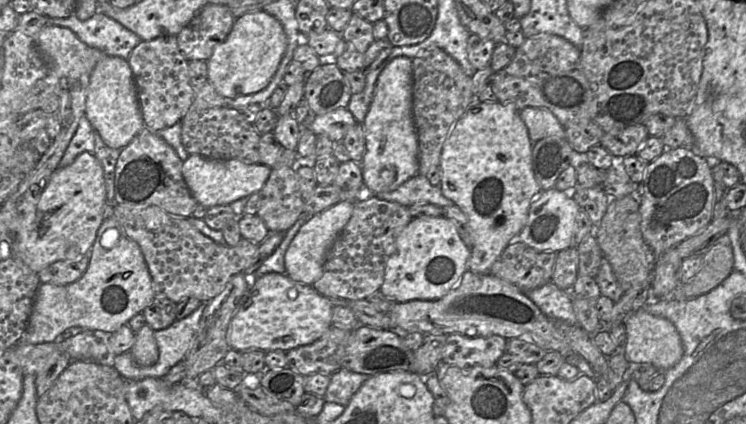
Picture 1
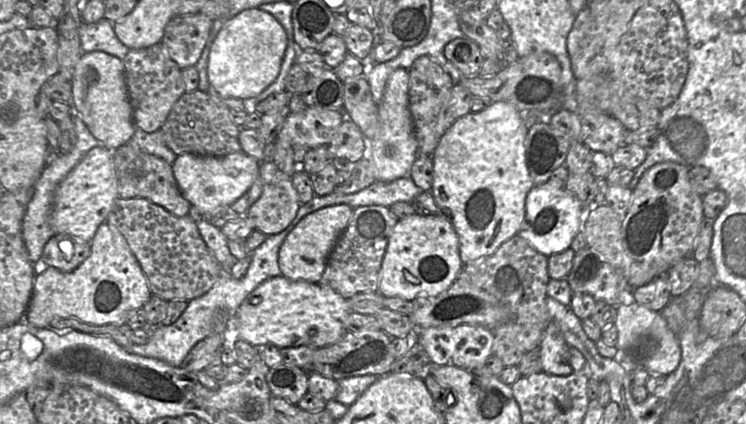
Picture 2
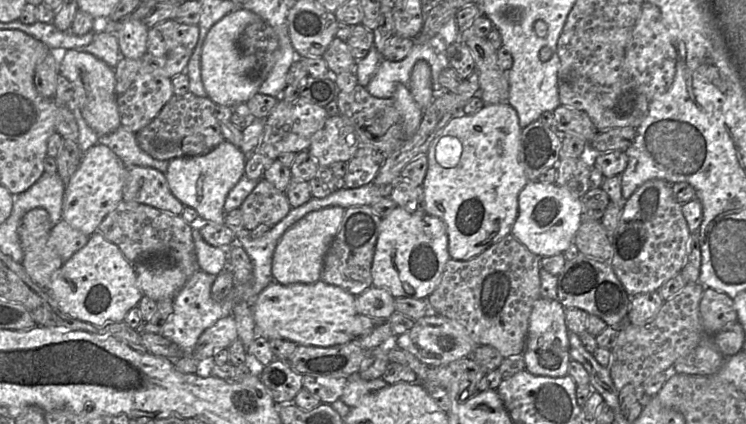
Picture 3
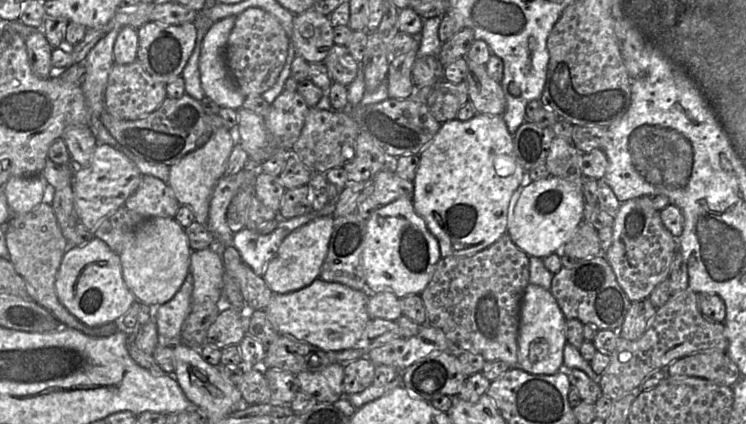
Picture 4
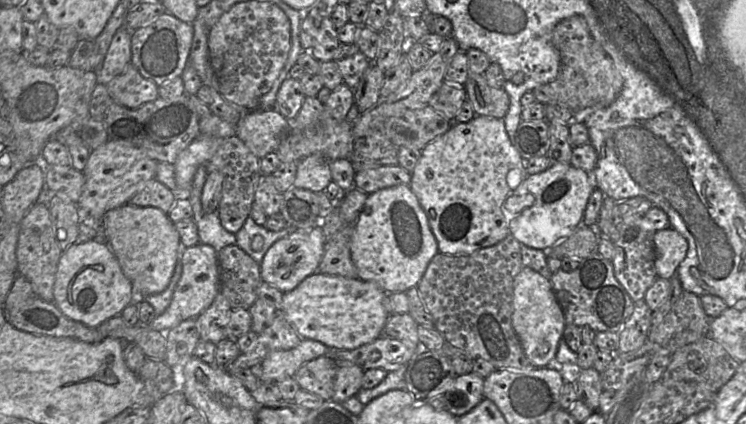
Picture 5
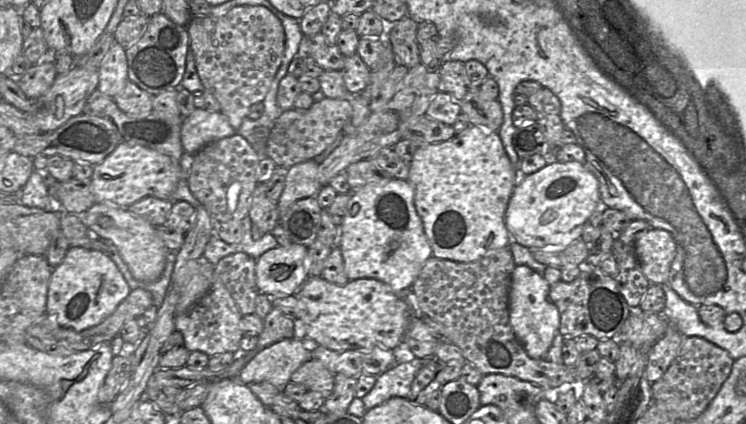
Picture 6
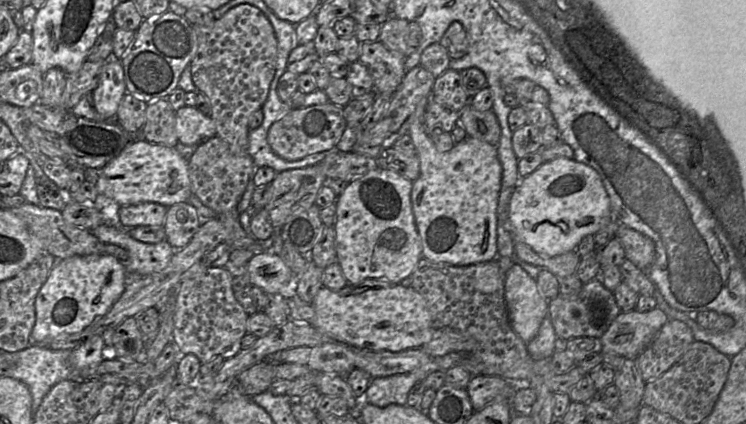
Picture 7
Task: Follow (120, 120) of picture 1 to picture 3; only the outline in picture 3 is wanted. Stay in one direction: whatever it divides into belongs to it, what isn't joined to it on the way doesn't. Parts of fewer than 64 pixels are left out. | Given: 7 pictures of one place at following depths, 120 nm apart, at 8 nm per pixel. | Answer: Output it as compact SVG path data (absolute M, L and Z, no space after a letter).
M75 49L60 53L59 73L72 84L76 102L86 123L99 135L109 134L121 126L115 95L115 71L102 60Z

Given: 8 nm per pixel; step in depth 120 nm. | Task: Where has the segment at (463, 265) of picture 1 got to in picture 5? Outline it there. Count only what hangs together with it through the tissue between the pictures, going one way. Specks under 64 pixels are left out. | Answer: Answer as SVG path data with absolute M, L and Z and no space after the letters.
M409 185L368 194L353 224L350 253L357 277L376 282L387 294L406 292L418 285L429 262L438 253L438 246L426 213Z

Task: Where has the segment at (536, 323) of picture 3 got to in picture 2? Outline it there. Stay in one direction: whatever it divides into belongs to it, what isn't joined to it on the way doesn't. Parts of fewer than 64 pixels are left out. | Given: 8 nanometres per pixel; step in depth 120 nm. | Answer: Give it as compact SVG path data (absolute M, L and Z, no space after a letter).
M551 320L543 331L538 349L542 372L557 376L567 376L573 373L569 345L554 321Z

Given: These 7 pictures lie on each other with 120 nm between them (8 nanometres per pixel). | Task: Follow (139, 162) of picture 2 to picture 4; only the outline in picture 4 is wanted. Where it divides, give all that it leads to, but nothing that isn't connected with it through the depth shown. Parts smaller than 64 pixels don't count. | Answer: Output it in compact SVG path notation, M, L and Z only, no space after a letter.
M142 175L137 189L126 199L124 206L145 219L174 218L180 203L169 184L153 175Z

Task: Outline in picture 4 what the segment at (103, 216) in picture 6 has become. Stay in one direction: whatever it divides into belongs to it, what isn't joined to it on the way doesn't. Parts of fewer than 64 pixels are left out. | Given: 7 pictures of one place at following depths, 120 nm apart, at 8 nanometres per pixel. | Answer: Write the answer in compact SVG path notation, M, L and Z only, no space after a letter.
M146 218L119 253L123 279L135 300L161 305L173 298L190 272L191 252L184 227L175 218Z

